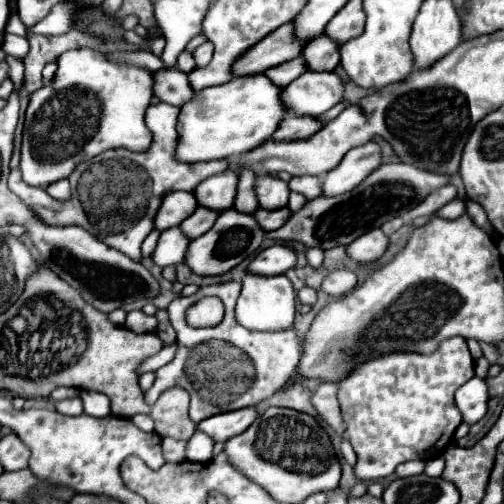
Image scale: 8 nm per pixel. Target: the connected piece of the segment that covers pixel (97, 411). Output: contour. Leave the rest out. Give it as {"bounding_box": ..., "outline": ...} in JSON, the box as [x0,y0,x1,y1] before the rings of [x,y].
{"bounding_box":[80,391,110,417],"outline":[[[80,391],[82,403],[84,403],[84,413],[92,417],[108,417],[110,415],[110,399],[104,397],[102,393],[92,393],[92,391]]]}

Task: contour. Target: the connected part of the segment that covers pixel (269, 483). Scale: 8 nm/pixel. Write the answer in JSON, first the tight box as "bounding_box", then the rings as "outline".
{"bounding_box":[224,409,342,503],"outline":[[[266,409],[244,433],[226,441],[224,453],[238,471],[282,503],[304,503],[314,493],[334,491],[342,477],[328,433],[312,415],[292,409]]]}

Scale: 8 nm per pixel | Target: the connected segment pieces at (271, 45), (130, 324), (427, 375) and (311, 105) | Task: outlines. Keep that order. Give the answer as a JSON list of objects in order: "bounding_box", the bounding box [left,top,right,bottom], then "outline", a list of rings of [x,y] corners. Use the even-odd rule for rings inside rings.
[{"bounding_box":[234,23,308,75],"outline":[[[294,23],[278,27],[274,33],[264,37],[258,45],[244,53],[244,59],[238,59],[234,65],[234,75],[256,75],[264,73],[270,67],[276,67],[284,61],[296,59],[306,47],[308,41],[302,41],[294,33]]]},{"bounding_box":[126,311,156,333],"outline":[[[130,311],[126,317],[126,327],[134,333],[154,333],[156,331],[156,317],[150,317],[142,311]]]},{"bounding_box":[340,337,474,479],"outline":[[[452,337],[440,343],[432,355],[418,353],[390,353],[374,361],[358,365],[346,379],[340,381],[340,407],[348,425],[346,437],[358,455],[354,473],[358,479],[380,479],[394,473],[394,469],[410,459],[440,457],[452,443],[456,427],[462,423],[462,415],[454,403],[454,391],[474,377],[474,361],[468,345],[462,337]]]},{"bounding_box":[282,71,344,115],"outline":[[[306,71],[282,91],[284,103],[294,115],[322,115],[344,99],[344,83],[338,73]]]}]

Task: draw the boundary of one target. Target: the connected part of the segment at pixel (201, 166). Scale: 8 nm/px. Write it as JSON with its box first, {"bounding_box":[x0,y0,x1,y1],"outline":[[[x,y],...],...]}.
{"bounding_box":[8,103,230,261],"outline":[[[168,103],[150,105],[146,111],[146,125],[152,131],[154,139],[148,151],[134,153],[128,149],[114,149],[112,155],[116,159],[108,159],[104,157],[104,153],[100,153],[96,159],[78,165],[76,171],[70,175],[70,183],[80,183],[80,199],[76,199],[76,191],[72,191],[72,199],[56,201],[44,189],[26,185],[20,177],[20,169],[10,171],[8,187],[22,199],[24,205],[32,207],[32,211],[36,211],[40,219],[44,219],[46,223],[80,225],[106,245],[122,251],[130,259],[140,261],[142,241],[154,229],[154,217],[160,209],[162,199],[172,191],[194,191],[210,175],[226,171],[230,163],[228,159],[206,161],[206,163],[178,161],[174,157],[178,145],[178,131],[176,131],[178,113],[180,107]]]}

